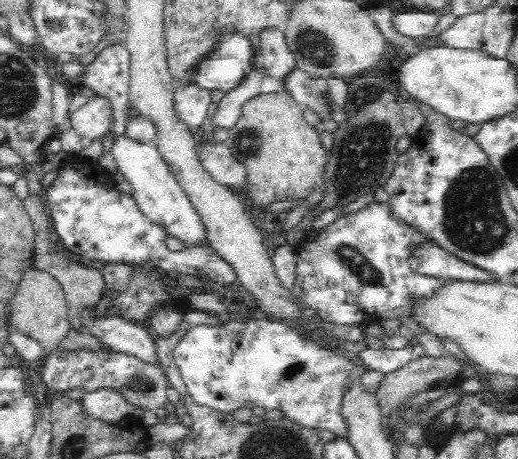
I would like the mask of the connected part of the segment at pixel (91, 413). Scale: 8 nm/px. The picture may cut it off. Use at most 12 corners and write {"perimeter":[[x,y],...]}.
{"perimeter":[[111,390],[83,394],[77,401],[85,416],[116,423],[136,414]]}

